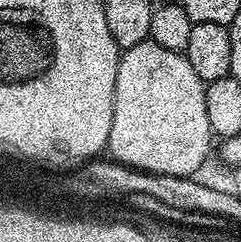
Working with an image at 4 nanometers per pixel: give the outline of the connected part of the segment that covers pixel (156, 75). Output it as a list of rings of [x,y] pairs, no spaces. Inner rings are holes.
[[[144,40],[139,42],[139,46],[124,49],[117,61],[108,155],[130,168],[142,169],[158,176],[192,177],[197,174],[209,152],[209,140],[211,141],[205,86],[206,81],[195,74],[191,62],[184,54],[167,50],[167,46],[159,46],[154,40]]]

